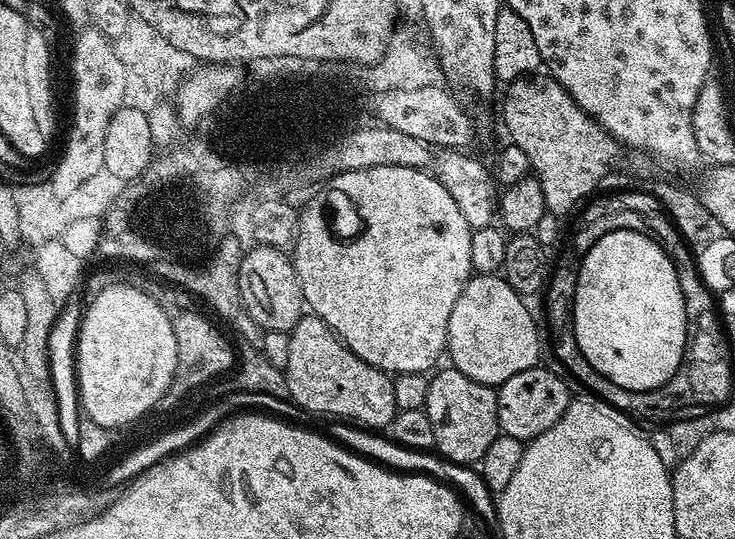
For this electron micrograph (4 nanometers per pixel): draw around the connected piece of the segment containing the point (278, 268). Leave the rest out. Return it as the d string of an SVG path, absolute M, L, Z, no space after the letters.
M265 244L249 247L240 259L236 275L244 309L264 332L286 332L305 315L306 305L298 274L287 251L271 248Z

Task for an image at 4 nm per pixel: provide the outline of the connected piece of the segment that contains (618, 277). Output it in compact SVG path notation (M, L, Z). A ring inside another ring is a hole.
M623 228L598 238L598 242L594 242L594 246L590 246L588 251L583 253L582 259L579 261L577 290L572 297L572 333L576 336L580 353L584 355L586 362L590 362L590 366L594 366L594 370L598 370L598 374L610 378L610 382L614 382L619 388L625 388L633 393L637 388L655 386L666 373L673 371L674 366L679 366L684 357L684 347L688 341L686 306L682 298L682 290L678 286L678 274L674 270L670 258L660 249L656 241L648 236L643 236L640 232Z

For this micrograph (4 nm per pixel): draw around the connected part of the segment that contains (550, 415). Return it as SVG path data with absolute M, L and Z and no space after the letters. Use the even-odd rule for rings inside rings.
M537 366L514 374L497 387L498 422L503 435L530 441L543 430L548 430L565 412L572 394L556 373L544 367Z

